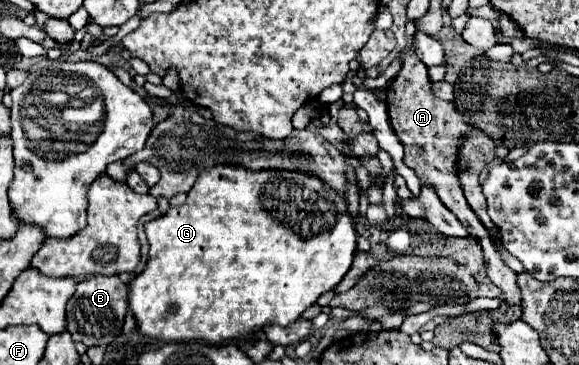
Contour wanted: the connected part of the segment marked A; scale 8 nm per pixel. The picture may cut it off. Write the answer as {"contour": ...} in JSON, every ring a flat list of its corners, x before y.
{"contour":[[415,38,409,46,405,46,399,54,401,70,387,86,387,112,389,112,389,124,393,132,397,134,399,142,405,146,405,158,403,162,415,170,421,184,431,184,437,190,437,196,441,202,459,218,459,222,467,228,471,236,475,236,481,242,483,254,485,254,485,266,487,276,493,284,497,284,503,292,503,300,507,304,519,304,521,292,515,282,515,272,501,260,499,252,495,250,493,238,489,230,481,224,481,220,475,216,473,210,469,210,469,204,463,196,461,184,457,182,457,142,465,130,469,130,469,124,463,120,463,116,455,110,451,102,445,102,431,92,431,80,429,80,428,68,415,54]]}

